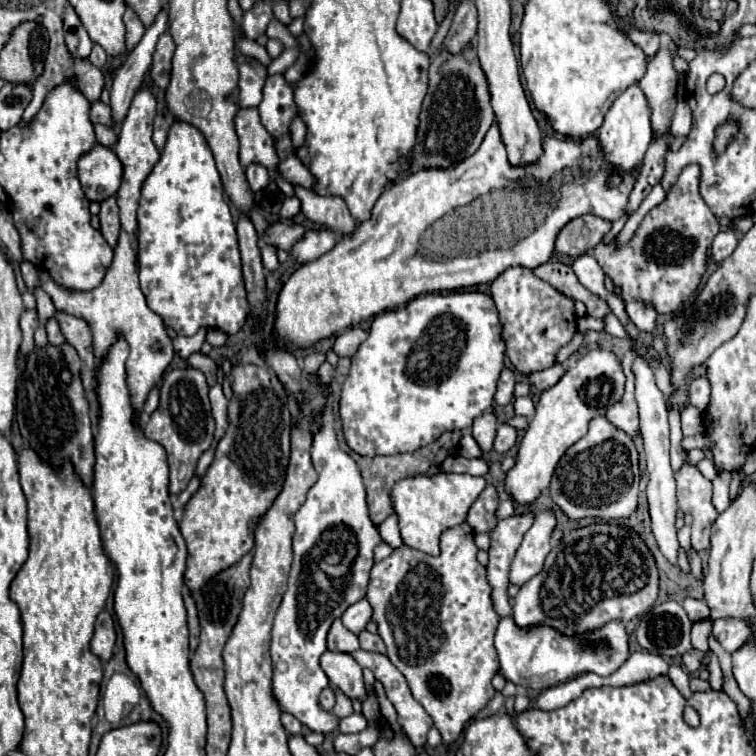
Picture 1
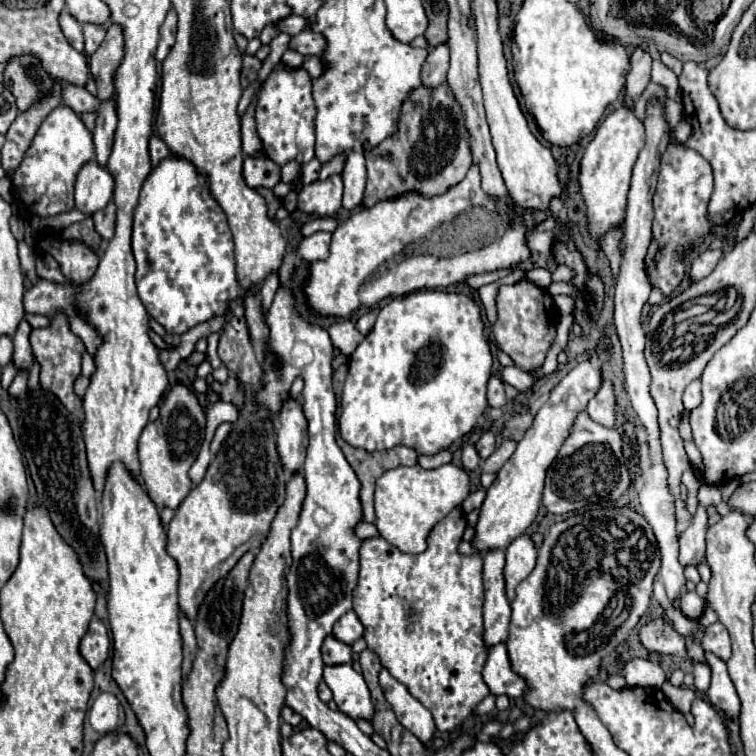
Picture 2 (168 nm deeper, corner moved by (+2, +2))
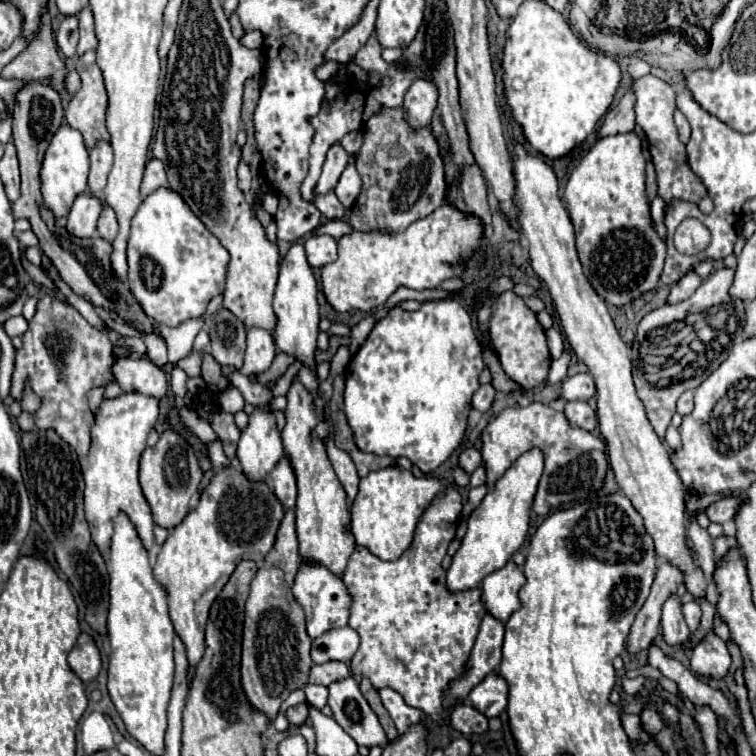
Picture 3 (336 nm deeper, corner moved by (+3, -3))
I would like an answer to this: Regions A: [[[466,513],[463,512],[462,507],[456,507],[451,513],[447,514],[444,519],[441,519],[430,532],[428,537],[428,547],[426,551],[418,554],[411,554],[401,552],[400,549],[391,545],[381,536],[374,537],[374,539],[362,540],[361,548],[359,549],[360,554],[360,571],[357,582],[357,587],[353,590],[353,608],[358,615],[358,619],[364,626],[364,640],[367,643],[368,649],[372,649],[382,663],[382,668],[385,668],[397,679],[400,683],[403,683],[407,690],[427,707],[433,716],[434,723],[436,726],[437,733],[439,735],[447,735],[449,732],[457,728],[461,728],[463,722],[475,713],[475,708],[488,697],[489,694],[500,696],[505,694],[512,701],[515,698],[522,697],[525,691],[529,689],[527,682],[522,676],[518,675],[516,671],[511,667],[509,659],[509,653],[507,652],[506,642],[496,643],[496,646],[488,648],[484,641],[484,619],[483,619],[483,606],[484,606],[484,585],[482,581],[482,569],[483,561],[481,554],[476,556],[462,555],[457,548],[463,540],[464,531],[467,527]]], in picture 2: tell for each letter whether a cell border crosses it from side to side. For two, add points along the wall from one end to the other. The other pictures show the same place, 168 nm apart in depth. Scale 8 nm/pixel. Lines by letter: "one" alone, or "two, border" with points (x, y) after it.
A: two, border (488, 648), (487, 657), (483, 665), (482, 678), (490, 693)

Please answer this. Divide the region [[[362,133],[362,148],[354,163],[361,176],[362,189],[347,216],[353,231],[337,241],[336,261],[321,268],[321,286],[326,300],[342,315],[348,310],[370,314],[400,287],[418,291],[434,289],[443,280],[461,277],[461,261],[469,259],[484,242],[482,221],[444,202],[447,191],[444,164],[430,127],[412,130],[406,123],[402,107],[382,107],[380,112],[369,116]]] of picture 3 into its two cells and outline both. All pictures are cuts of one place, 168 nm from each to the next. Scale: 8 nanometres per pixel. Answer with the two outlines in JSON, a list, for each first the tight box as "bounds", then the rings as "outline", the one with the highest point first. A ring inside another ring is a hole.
[{"bounds":[347,107,447,233],"outline":[[[382,107],[380,112],[376,114],[372,114],[369,116],[366,124],[364,125],[363,133],[363,144],[360,150],[359,156],[355,158],[355,163],[357,172],[360,173],[361,182],[362,182],[362,189],[360,189],[360,195],[356,198],[355,204],[351,206],[351,209],[348,210],[347,220],[349,221],[350,226],[352,227],[353,231],[357,232],[372,232],[372,231],[380,231],[384,233],[400,233],[404,232],[410,224],[416,222],[416,220],[421,220],[426,216],[429,216],[438,208],[445,204],[444,198],[447,191],[447,185],[445,182],[444,176],[444,164],[442,161],[442,157],[439,154],[439,144],[436,142],[434,136],[432,136],[430,127],[426,127],[421,130],[412,130],[406,120],[404,118],[404,110],[401,108],[399,109],[392,109]]]},{"bounds":[321,204,482,315],"outline":[[[443,204],[432,214],[416,220],[404,232],[384,233],[378,230],[364,233],[352,231],[337,241],[337,259],[321,268],[321,286],[326,300],[338,313],[345,315],[348,310],[362,310],[362,315],[370,314],[377,307],[385,304],[389,296],[398,288],[426,290],[439,287],[443,280],[461,277],[463,267],[461,261],[469,259],[480,243],[482,237],[482,221],[476,216],[460,212],[450,204]]]}]

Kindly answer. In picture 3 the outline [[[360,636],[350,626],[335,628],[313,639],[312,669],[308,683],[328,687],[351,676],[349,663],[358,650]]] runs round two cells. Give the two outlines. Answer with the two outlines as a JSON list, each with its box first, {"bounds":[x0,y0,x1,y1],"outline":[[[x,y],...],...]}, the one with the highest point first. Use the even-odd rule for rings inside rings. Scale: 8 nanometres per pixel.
[{"bounds":[312,625,359,665],"outline":[[[348,625],[328,630],[312,641],[313,665],[324,664],[328,661],[350,663],[358,650],[359,643],[358,632]]]},{"bounds":[308,661,351,687],"outline":[[[328,661],[324,664],[312,665],[308,683],[328,687],[329,684],[344,680],[351,676],[349,663]]]}]

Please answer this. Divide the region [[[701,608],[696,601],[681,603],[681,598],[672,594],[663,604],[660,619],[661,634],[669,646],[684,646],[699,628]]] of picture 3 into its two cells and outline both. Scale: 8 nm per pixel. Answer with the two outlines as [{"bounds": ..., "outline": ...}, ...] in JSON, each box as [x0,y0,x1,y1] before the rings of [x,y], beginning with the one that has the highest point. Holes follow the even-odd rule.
[{"bounds":[660,594,691,646],"outline":[[[672,594],[663,604],[660,619],[661,634],[669,646],[684,646],[691,639],[691,632],[682,614],[681,598]]]},{"bounds":[682,601,702,634],"outline":[[[692,601],[683,604],[682,614],[684,616],[684,621],[686,621],[686,624],[690,629],[691,634],[693,634],[699,628],[702,617],[702,612],[699,603],[697,603],[696,601]]]}]

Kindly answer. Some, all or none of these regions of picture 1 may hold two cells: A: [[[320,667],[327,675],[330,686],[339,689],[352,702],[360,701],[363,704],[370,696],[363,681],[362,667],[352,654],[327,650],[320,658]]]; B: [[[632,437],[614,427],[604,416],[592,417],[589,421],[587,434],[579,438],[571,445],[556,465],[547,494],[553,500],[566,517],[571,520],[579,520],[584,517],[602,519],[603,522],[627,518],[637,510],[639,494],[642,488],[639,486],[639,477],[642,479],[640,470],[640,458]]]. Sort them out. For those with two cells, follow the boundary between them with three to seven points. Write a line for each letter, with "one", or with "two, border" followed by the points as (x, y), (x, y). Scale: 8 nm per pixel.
A: one
B: one

